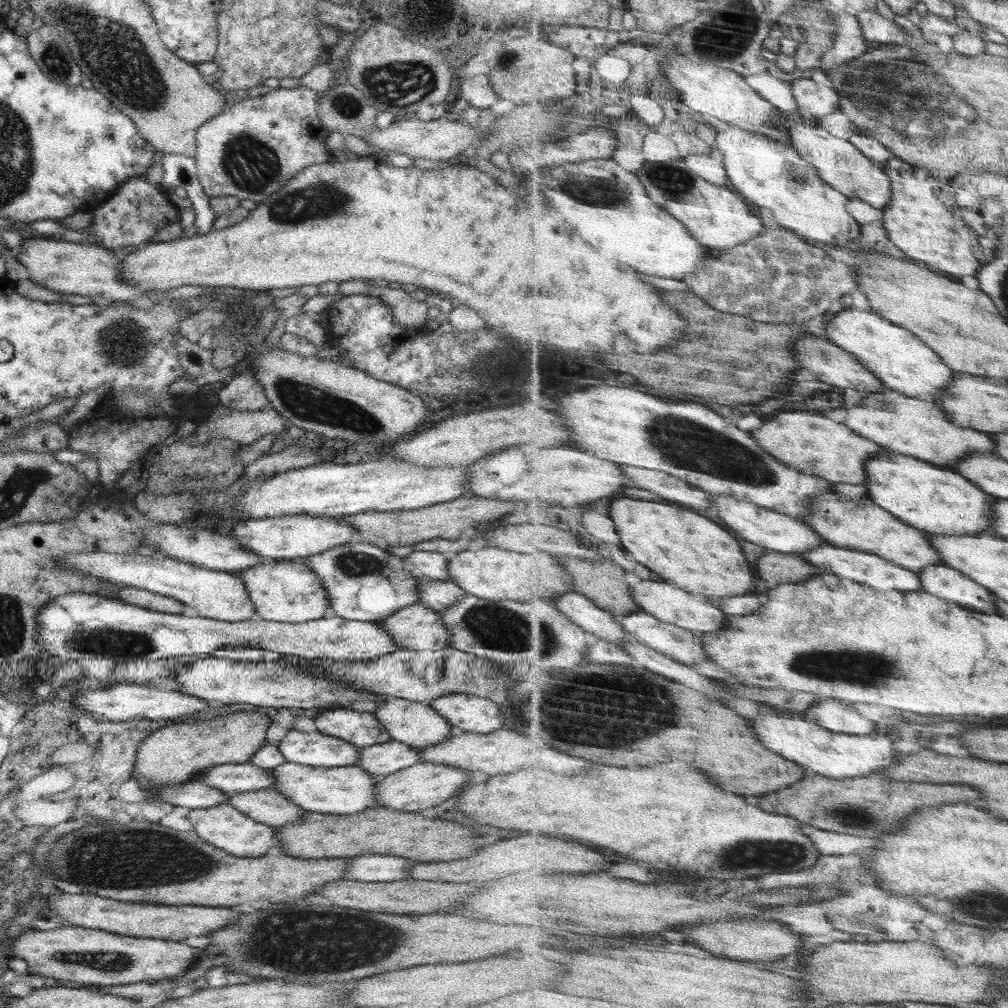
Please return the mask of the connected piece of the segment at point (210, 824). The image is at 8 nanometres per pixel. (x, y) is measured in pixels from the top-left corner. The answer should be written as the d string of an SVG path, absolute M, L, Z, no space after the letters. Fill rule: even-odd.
M228 803L203 809L190 809L187 817L193 824L195 833L204 842L237 857L259 857L277 853L281 848L277 829L248 818Z

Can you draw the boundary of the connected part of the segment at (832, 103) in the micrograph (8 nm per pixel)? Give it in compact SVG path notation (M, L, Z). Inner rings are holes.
M811 78L795 80L793 91L800 108L807 108L818 119L841 106L841 93L834 86L819 84Z

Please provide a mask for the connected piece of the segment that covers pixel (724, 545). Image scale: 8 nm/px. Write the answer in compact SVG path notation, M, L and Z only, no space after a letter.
M634 498L614 500L611 510L610 516L616 522L630 557L662 574L663 578L710 598L739 597L756 592L754 588L759 576L756 565L748 560L742 543L714 520L690 512L690 508Z

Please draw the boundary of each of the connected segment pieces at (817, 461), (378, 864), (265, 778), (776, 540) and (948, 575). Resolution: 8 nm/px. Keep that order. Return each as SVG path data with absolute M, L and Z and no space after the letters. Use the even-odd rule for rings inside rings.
M788 412L780 414L774 420L766 422L766 428L751 432L759 443L782 463L796 467L806 474L827 478L832 482L846 482L852 485L867 485L868 462L882 454L892 453L890 448L882 446L862 434L858 434L847 423L835 422L820 412Z
M362 855L349 858L346 878L360 882L394 882L406 879L409 868L418 861L390 855Z
M249 762L209 766L195 780L230 794L275 788L271 769L258 768Z
M711 493L711 501L718 510L718 516L724 520L741 537L750 542L766 546L784 553L803 553L810 549L829 543L812 527L808 527L804 519L799 519L789 514L778 512L771 508L764 508L755 502L741 501L728 494L717 495Z
M936 565L918 573L924 590L950 603L958 603L993 615L1002 614L999 610L999 595L961 570L948 565Z

